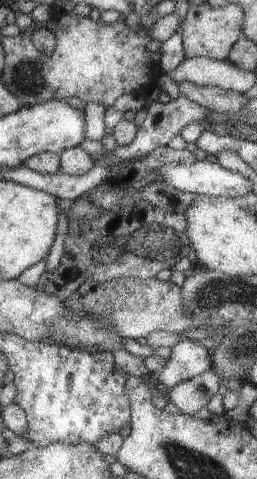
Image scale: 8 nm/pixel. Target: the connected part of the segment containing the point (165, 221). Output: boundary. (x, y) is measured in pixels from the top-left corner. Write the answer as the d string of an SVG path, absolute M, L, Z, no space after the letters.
M162 181L144 186L134 198L128 195L122 198L111 187L104 186L90 193L91 202L101 209L101 214L90 220L88 229L86 225L70 227L62 263L52 273L44 273L36 288L66 301L86 281L103 282L122 276L156 278L163 269L174 269L190 253L187 210L197 194L180 191Z

